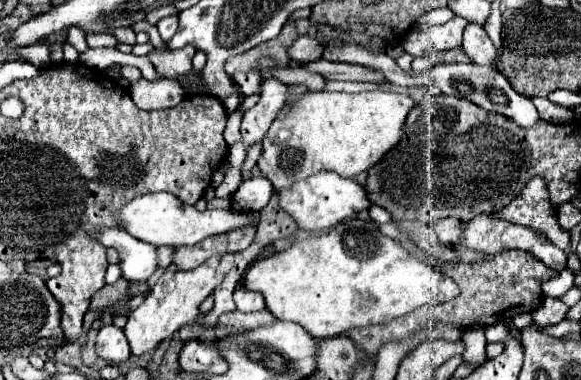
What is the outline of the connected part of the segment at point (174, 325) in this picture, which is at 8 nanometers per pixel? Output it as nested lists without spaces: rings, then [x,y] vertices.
[[[219,257],[207,259],[203,265],[199,265],[193,271],[165,271],[157,287],[153,287],[147,295],[147,299],[129,315],[125,325],[125,337],[131,345],[133,355],[143,355],[151,349],[155,349],[161,341],[177,333],[185,325],[193,325],[199,319],[199,305],[215,291],[215,287],[223,281],[223,273],[219,271]]]

